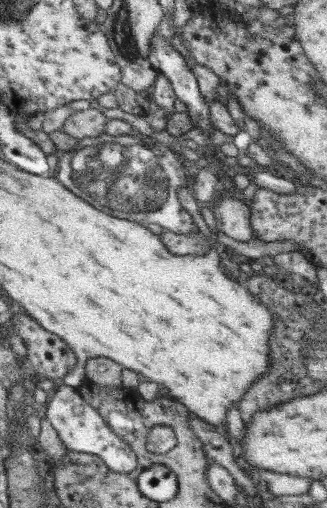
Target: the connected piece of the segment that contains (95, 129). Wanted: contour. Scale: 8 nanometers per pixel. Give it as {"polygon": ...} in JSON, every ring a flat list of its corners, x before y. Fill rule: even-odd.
{"polygon":[[87,108,75,111,63,126,63,131,76,139,84,137,98,137,105,133,108,117,99,108]]}

